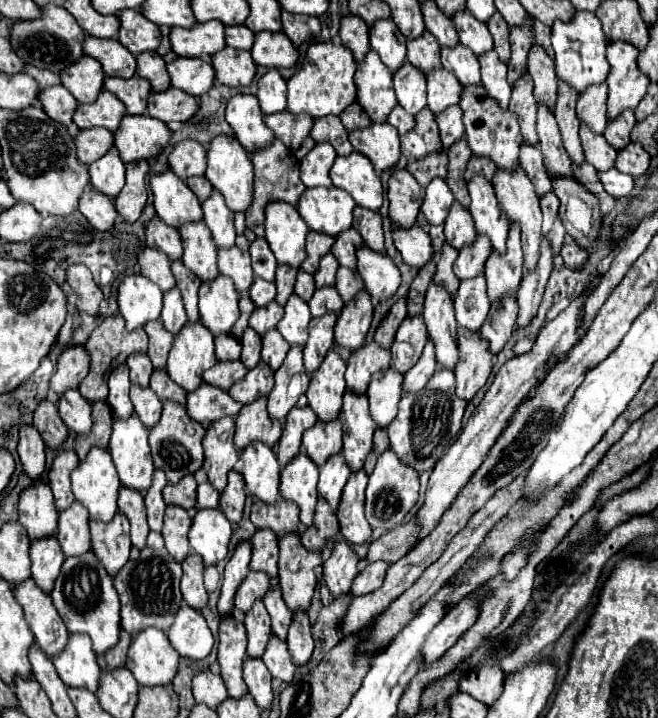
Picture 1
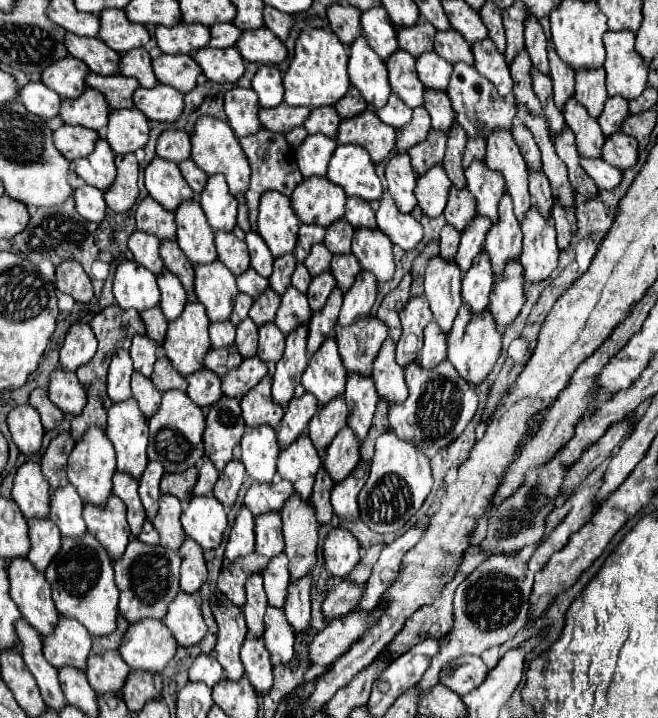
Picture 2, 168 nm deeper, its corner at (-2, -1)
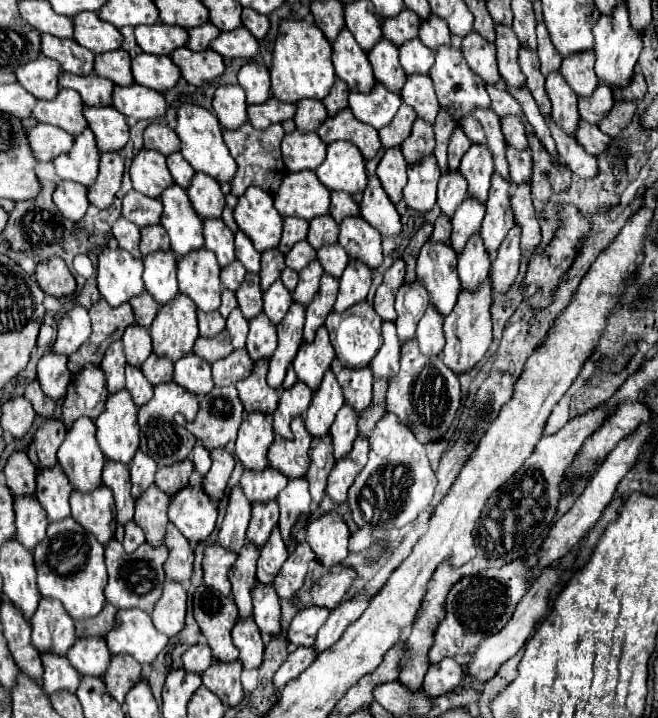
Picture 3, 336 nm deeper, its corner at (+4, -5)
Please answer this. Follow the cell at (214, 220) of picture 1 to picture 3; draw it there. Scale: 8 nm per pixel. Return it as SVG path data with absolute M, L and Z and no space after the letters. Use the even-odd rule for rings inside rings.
M198 172L198 174L194 174L194 180L186 192L190 196L190 202L196 210L196 214L202 220L222 216L226 202L224 202L224 194L220 190L220 184L214 178Z

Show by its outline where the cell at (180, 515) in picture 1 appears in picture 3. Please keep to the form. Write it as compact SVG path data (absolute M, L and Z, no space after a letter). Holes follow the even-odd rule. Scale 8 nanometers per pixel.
M150 486L138 500L136 500L136 514L134 514L134 522L144 530L146 534L146 542L154 544L158 548L158 544L164 544L164 536L168 530L168 506L170 506L170 498L158 490L156 486Z

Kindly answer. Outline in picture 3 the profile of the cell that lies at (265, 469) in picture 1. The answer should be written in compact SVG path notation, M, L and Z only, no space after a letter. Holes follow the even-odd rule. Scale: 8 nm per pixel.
M262 412L246 414L238 430L234 456L242 462L246 470L262 472L268 466L266 454L272 442L274 442L272 418Z

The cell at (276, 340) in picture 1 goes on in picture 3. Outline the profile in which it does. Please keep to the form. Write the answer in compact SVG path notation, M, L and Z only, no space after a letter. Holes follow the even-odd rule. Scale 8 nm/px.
M266 314L250 320L250 334L246 342L246 350L254 362L260 358L270 358L276 348L276 326L268 320Z

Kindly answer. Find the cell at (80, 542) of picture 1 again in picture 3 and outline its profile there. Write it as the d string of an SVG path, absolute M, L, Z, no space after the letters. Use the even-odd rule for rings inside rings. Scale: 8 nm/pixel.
M54 466L38 472L36 480L36 500L48 514L48 522L58 522L70 516L70 494L72 486L66 476L62 476L62 468Z

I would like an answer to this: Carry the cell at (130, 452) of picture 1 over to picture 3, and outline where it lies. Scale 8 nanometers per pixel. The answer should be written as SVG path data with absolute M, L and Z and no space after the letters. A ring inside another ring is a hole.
M126 390L110 394L104 412L96 420L98 444L108 460L130 464L140 444L138 410Z

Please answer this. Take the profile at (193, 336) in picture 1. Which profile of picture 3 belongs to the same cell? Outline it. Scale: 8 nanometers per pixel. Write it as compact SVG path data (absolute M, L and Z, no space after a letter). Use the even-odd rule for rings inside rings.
M178 294L170 304L162 306L150 326L150 336L154 344L154 354L170 358L172 362L190 354L198 334L196 304Z

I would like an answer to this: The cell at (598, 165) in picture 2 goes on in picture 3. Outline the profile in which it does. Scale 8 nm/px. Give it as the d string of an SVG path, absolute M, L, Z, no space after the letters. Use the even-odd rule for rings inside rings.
M548 118L548 126L552 130L560 160L582 180L592 180L594 176L598 176L598 160L590 154L584 152L584 148L570 136L566 136L550 118Z

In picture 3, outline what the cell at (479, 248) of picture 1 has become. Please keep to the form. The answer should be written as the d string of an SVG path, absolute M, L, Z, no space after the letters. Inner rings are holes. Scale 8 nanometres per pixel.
M466 198L464 204L456 210L456 214L452 216L452 238L450 238L450 246L454 248L456 254L460 254L470 236L478 232L482 216L484 216L484 206L472 198Z

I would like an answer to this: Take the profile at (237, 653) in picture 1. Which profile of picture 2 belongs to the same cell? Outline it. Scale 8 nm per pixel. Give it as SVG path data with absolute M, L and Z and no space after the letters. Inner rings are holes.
M222 592L210 596L210 608L218 624L218 638L214 646L216 658L222 664L224 674L230 680L238 680L244 674L244 666L240 660L240 646L246 636L242 608L234 606Z

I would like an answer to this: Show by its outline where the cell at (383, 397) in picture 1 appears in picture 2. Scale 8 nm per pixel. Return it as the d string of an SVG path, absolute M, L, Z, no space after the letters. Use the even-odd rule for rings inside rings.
M386 338L376 360L374 360L374 382L378 396L384 398L388 404L406 400L408 388L404 382L404 368L396 364L396 344L392 338Z

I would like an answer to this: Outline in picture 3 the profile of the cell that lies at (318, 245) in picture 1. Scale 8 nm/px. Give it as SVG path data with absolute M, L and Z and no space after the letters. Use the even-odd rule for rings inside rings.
M284 218L284 232L282 232L282 242L278 246L280 252L290 252L290 248L298 240L306 240L308 232L308 222L302 218Z

